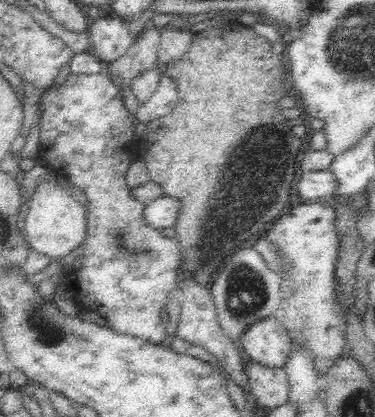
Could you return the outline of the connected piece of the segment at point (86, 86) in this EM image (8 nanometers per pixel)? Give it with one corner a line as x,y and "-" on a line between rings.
89,74
80,75
77,77
69,77
67,82
57,89
54,86
41,94
41,102
39,102
39,109
42,110
43,118
41,118
41,131
39,137
38,150
40,152
40,157
43,160
47,160
49,167
55,172
58,170
63,170
65,174
69,177
68,181
75,187
78,187
81,192
86,196
88,200
88,215
86,222
86,235
84,236
84,245
82,247
83,251
79,252
79,256
75,258
75,262
70,266
69,270
65,273
65,287
67,293
73,299
75,304
81,308
82,311
95,310
101,317
105,318
107,321
107,326
111,329
128,334
155,345
155,346
166,346
170,338
167,333
166,323
162,323
161,320
161,310
165,308
168,297
175,295
177,293
177,278
176,268
180,263
178,243
175,239
167,239
161,236
159,230
153,230
146,226
145,221
142,217
142,212
145,206
141,204
136,198
130,196
130,188
127,187
125,183
125,171
130,165
130,160
134,159
133,156
137,156
137,152
142,152
144,147
140,147
136,140
133,139
133,127
131,126
131,121
129,119
129,112
125,105
123,104
123,98
118,95
118,90
113,82
104,74

